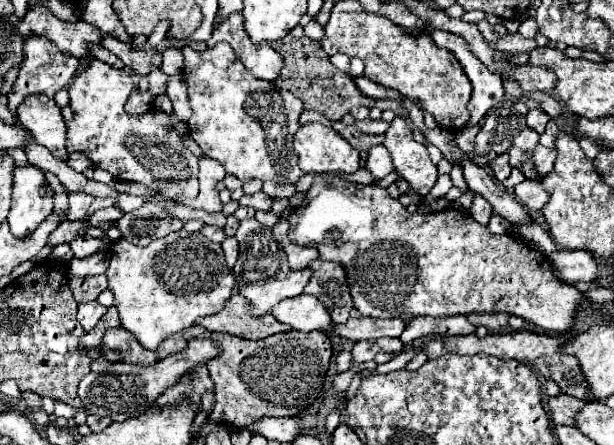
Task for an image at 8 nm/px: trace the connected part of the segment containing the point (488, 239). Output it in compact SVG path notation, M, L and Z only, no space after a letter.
M318 174L302 208L296 208L290 220L304 228L290 228L288 236L300 244L314 244L322 260L336 260L346 268L354 306L362 316L394 318L394 316L456 316L470 312L506 312L532 322L546 332L564 332L574 326L576 310L584 294L574 286L560 282L550 268L550 260L538 250L516 242L512 236L496 236L478 224L468 212L448 208L440 212L410 214L386 188L360 186Z

